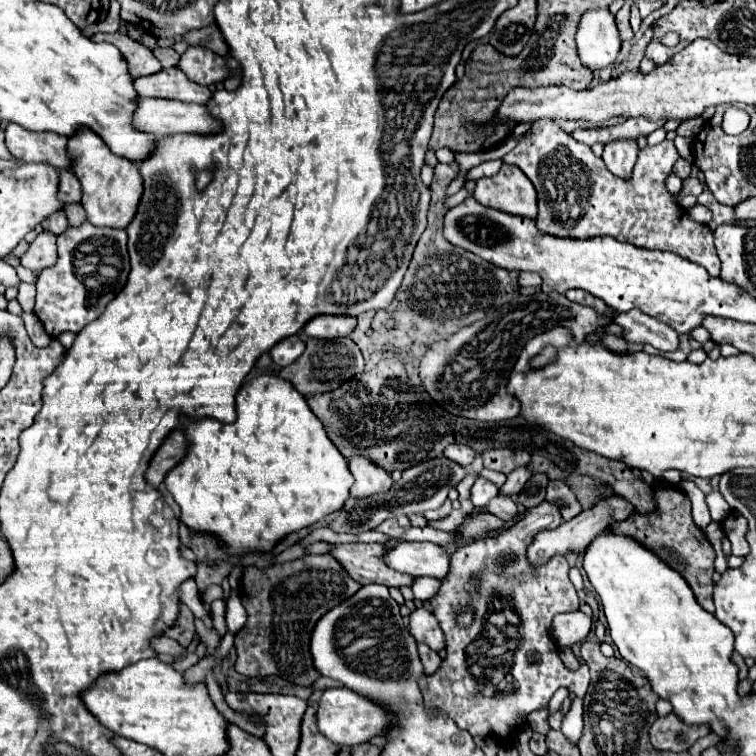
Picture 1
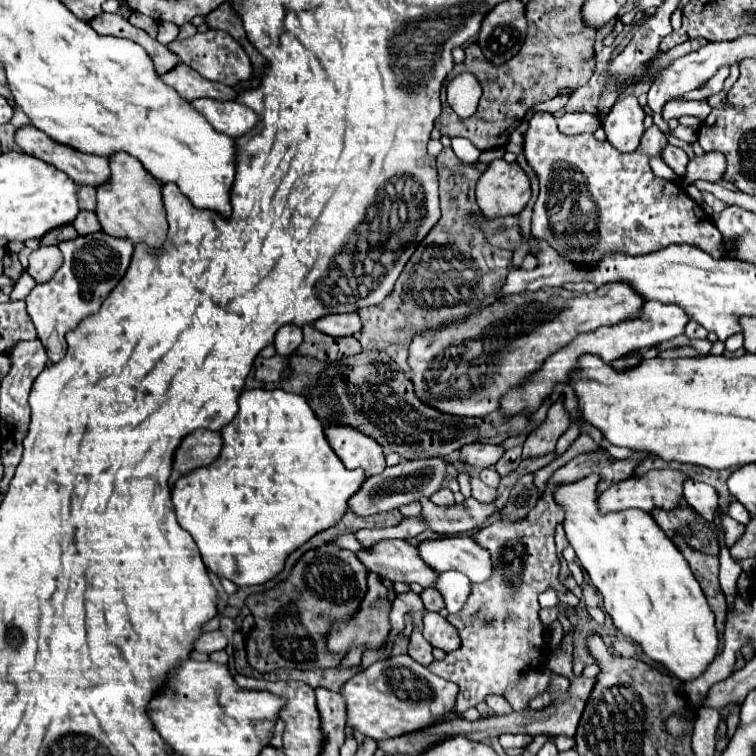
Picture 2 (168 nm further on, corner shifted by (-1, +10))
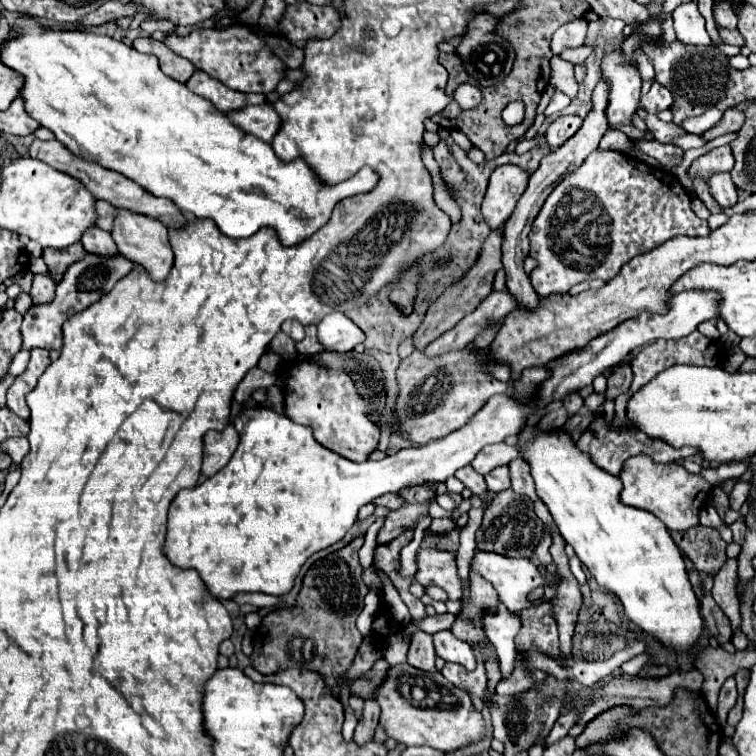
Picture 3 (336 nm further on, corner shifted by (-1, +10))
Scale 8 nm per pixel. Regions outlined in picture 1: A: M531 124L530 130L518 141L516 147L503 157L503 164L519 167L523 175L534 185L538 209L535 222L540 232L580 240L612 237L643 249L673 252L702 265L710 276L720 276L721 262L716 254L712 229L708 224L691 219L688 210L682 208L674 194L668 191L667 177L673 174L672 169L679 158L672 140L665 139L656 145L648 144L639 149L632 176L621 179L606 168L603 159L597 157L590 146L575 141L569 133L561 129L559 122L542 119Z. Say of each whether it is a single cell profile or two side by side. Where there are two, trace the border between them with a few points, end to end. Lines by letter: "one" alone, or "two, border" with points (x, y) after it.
A: one

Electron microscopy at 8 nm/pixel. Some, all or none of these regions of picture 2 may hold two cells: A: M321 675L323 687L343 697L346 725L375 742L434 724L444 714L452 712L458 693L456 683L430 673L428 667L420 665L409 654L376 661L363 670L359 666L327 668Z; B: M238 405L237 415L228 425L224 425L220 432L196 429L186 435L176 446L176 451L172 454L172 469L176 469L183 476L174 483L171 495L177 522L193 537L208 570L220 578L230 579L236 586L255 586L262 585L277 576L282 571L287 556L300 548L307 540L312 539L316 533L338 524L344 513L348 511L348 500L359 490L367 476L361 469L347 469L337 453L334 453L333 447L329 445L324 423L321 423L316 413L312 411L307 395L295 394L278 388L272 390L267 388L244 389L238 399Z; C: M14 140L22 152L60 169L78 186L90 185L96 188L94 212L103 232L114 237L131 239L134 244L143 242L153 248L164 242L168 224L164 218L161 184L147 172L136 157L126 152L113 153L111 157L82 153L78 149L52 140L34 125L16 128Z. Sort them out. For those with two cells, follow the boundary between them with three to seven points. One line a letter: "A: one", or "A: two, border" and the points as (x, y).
A: two, border (360, 670), (353, 674), (339, 688), (338, 692)
B: two, border (220, 431), (221, 446), (217, 456), (208, 464), (191, 468), (183, 474)
C: two, border (108, 157), (108, 178), (105, 182), (95, 187)

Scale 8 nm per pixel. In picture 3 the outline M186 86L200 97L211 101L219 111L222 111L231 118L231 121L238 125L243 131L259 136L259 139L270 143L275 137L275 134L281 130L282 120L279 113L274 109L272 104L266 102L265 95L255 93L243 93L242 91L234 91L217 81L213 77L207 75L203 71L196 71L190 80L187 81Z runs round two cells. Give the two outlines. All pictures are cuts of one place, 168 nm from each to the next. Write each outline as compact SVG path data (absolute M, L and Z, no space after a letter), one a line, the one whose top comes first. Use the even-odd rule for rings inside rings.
M197 70L196 73L193 73L186 86L193 93L211 101L219 111L225 114L237 112L238 109L246 108L249 105L262 105L266 102L265 95L234 91L203 71Z
M272 104L249 105L237 112L226 113L231 121L243 131L259 136L259 139L270 143L275 134L281 130L282 120Z

